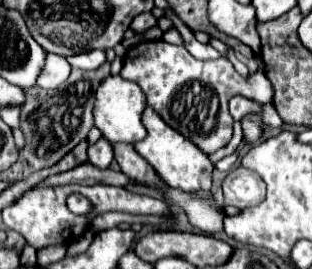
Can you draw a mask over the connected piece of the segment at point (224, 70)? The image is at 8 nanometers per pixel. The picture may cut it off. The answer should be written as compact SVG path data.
M163 39L143 41L127 49L121 77L135 81L145 93L147 105L153 107L169 127L195 143L205 155L215 153L231 141L233 119L229 117L227 103L233 95L259 99L263 103L271 103L273 99L273 87L263 71L243 77L225 57L217 61L199 61L191 57L183 45L171 45Z

